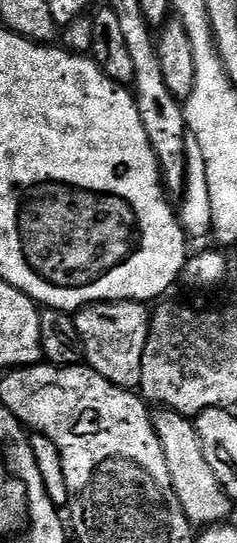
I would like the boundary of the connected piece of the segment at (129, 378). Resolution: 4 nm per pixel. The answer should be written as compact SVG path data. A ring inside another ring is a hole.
M100 301L97 305L86 305L85 308L76 310L75 320L84 364L103 375L103 379L115 387L136 390L143 379L143 347L147 347L150 316L150 310L140 301Z

